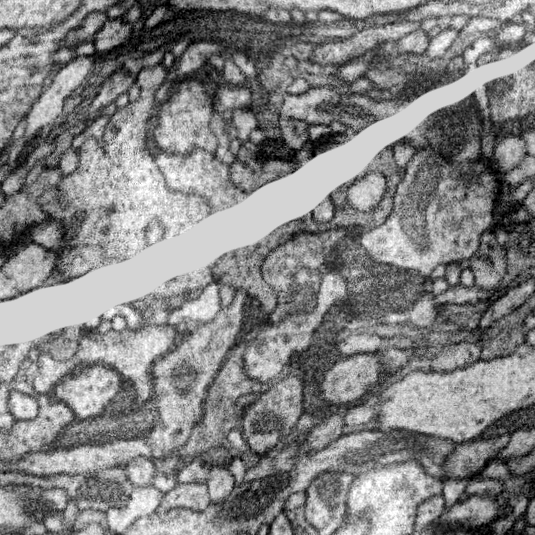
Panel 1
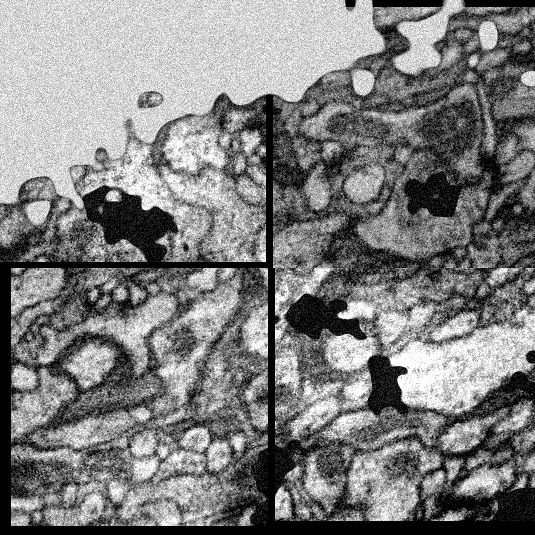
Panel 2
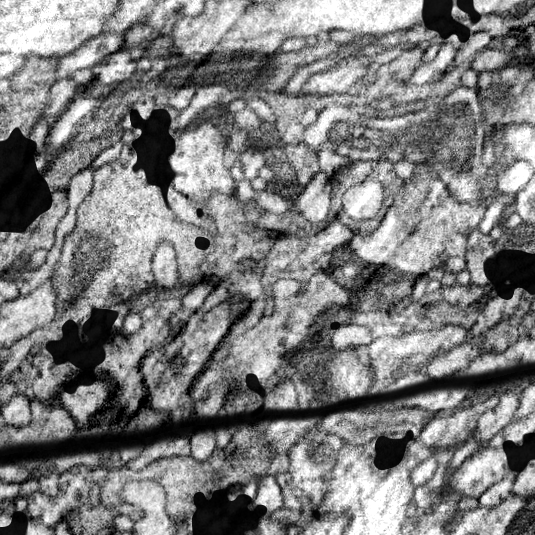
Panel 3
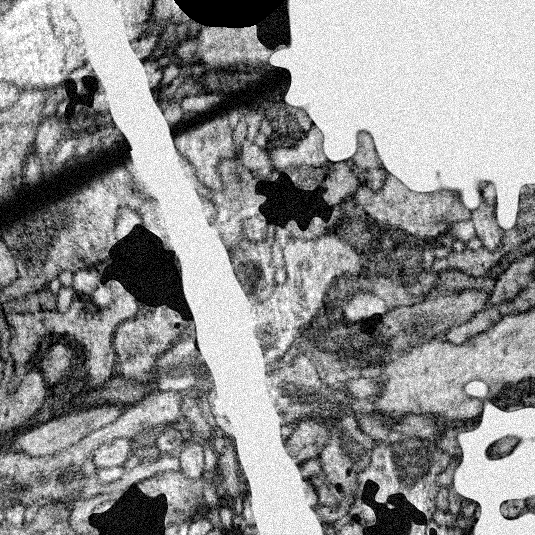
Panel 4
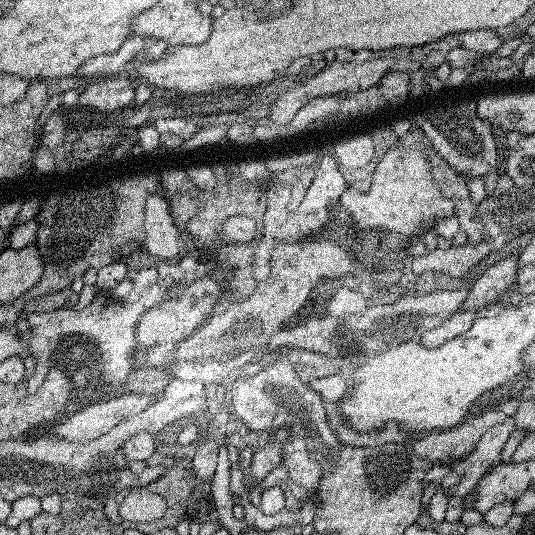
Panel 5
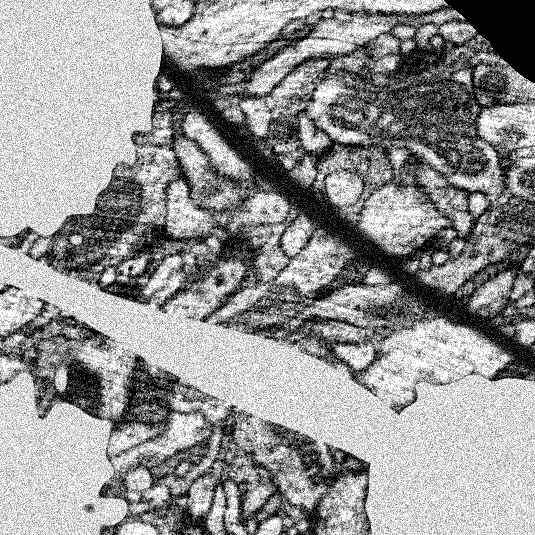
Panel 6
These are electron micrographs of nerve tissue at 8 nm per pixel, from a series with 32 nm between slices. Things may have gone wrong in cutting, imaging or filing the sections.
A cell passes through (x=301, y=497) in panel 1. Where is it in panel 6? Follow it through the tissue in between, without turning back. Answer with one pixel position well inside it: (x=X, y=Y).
(x=276, y=501)

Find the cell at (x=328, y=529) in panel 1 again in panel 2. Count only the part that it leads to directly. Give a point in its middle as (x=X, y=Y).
(x=326, y=469)

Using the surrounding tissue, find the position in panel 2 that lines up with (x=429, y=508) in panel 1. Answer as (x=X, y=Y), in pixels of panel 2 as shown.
(x=431, y=484)

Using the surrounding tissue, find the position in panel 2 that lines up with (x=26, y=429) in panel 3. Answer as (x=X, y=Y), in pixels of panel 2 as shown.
(x=31, y=394)

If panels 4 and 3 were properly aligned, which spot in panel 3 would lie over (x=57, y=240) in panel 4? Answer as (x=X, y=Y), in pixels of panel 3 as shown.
(x=98, y=281)

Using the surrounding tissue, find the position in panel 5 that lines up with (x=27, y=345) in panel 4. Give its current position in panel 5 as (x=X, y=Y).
(x=44, y=343)

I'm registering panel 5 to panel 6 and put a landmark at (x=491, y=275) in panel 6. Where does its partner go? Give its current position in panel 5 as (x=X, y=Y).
(x=494, y=263)

